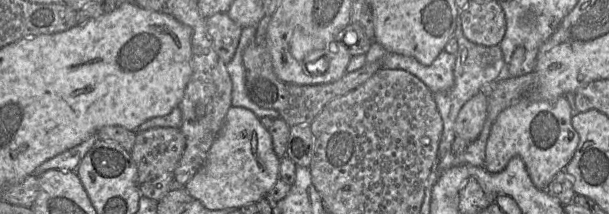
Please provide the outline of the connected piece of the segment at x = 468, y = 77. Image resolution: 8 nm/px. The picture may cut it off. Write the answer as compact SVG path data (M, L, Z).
M459 17L454 36L458 43L458 51L455 55L456 61L454 67L454 85L448 91L437 92L433 94L434 101L443 121L443 131L437 157L433 164L430 175L433 173L436 174L444 152L450 152L453 154L452 145L456 138L455 123L463 105L480 91L485 91L485 89L491 88L491 86L494 85L499 78L501 78L501 72L505 66L503 53L500 46L497 45L493 47L487 47L477 45L469 41L463 33Z

